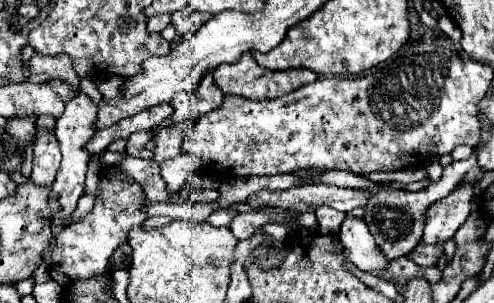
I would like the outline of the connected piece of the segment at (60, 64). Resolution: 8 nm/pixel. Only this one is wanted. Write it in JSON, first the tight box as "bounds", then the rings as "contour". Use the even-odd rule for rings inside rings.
{"bounds":[29,55,79,91],"contour":[[[33,55],[29,63],[29,83],[49,83],[49,81],[65,81],[73,91],[79,89],[79,79],[73,75],[73,67],[69,67],[69,59],[49,59],[43,55]]]}

